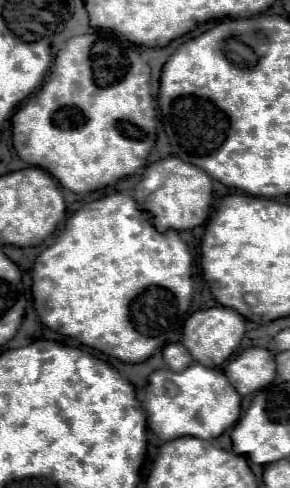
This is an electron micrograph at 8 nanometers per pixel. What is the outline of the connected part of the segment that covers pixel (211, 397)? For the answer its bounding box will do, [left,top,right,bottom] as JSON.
[144,364,240,440]

